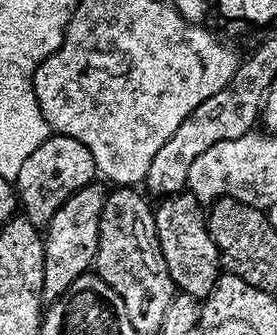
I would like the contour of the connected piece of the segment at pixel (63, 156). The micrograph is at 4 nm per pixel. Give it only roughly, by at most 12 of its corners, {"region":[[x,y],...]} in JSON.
{"region":[[51,134],[20,166],[21,215],[45,229],[91,187],[84,142]]}

